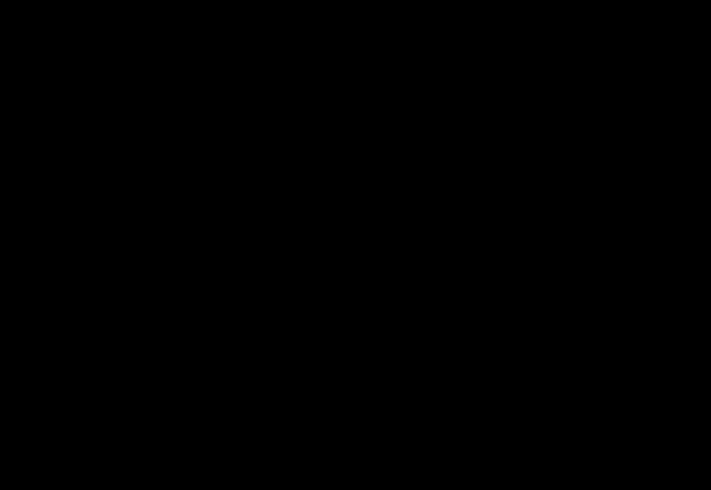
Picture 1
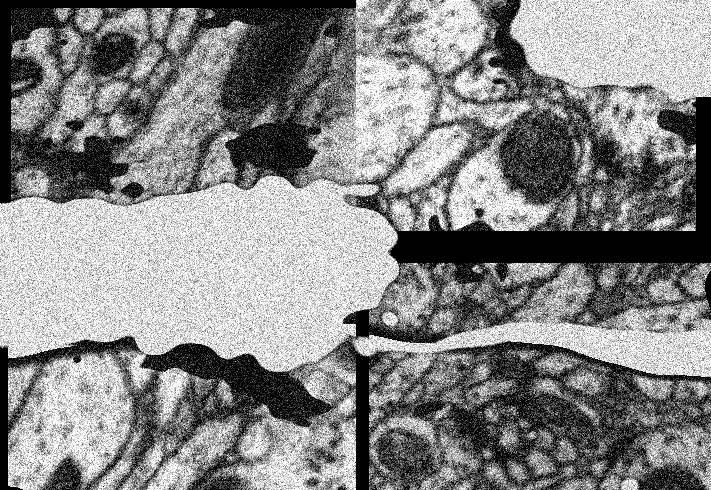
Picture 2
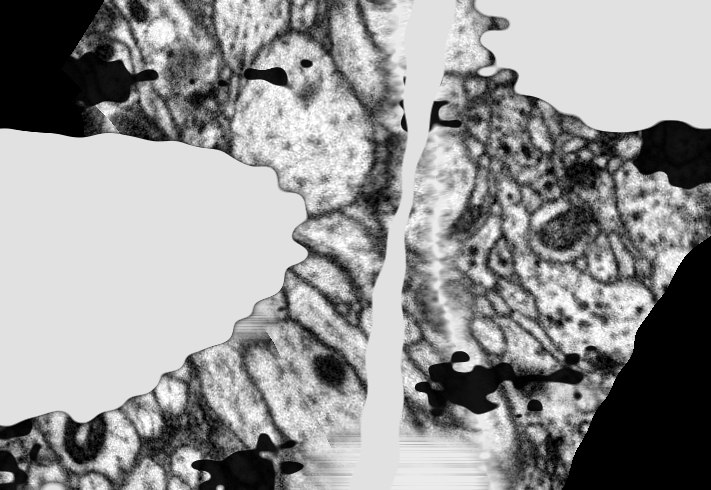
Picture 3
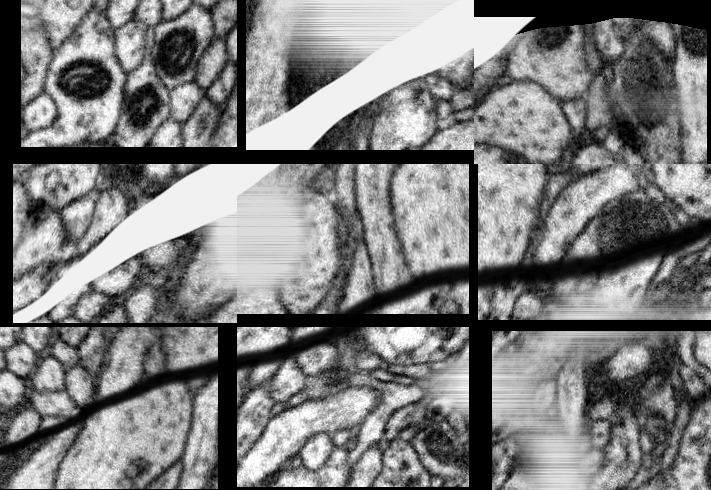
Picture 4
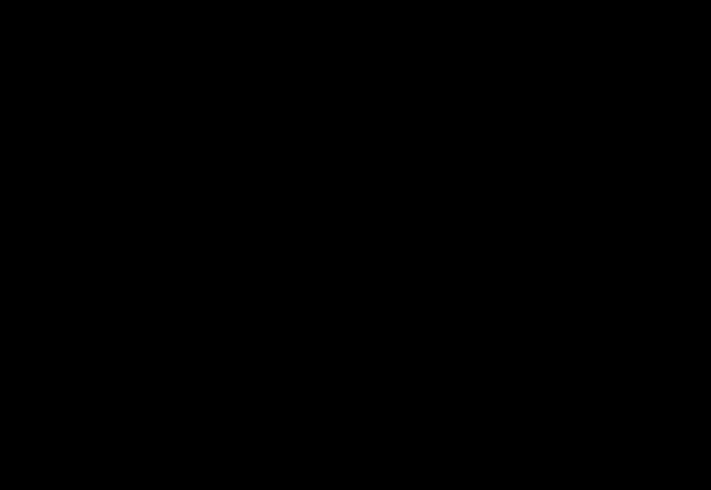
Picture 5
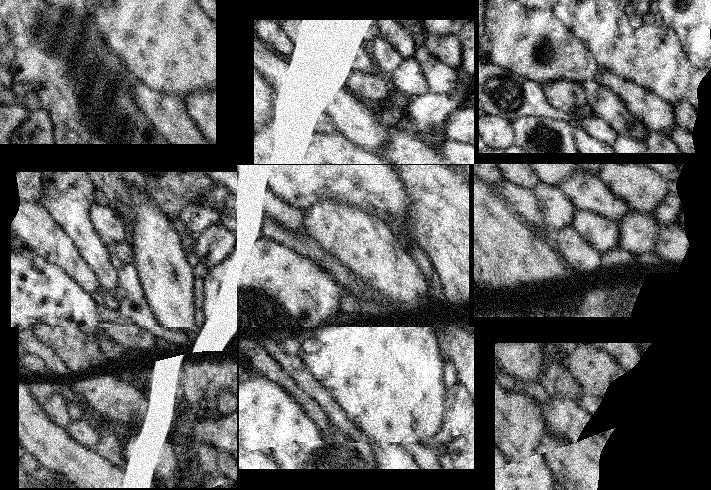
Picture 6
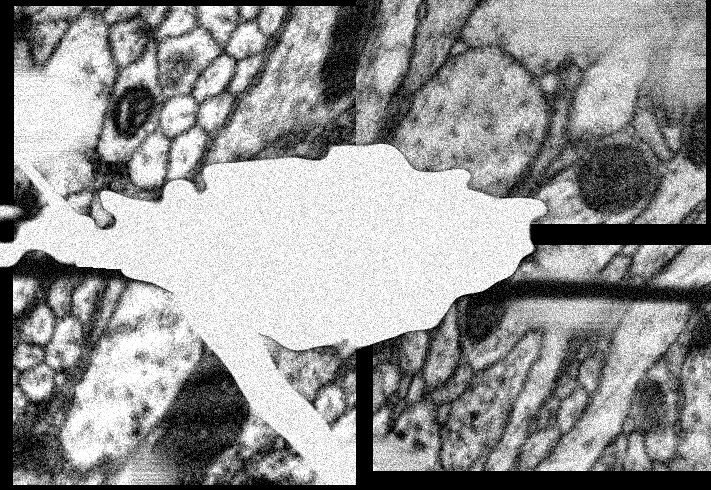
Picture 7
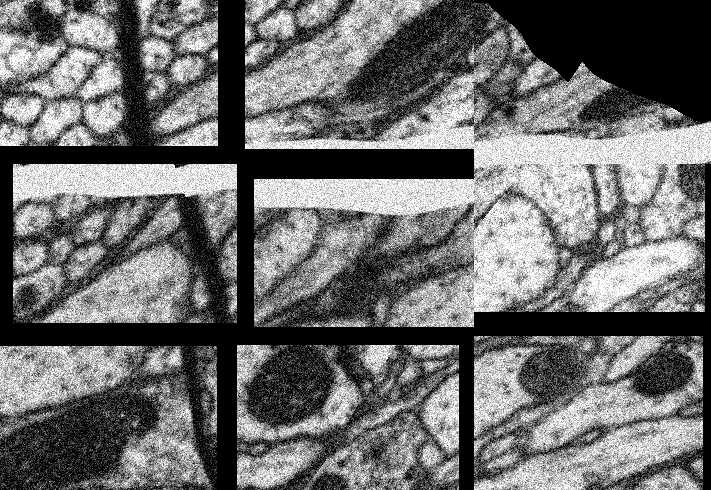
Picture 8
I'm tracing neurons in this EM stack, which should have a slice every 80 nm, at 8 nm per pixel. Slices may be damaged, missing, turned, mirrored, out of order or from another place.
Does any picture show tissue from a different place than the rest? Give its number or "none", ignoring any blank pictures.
none

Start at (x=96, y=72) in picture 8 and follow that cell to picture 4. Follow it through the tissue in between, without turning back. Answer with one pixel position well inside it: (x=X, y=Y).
(x=110, y=211)

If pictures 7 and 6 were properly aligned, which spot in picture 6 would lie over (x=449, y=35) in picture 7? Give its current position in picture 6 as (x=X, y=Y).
(x=462, y=369)

